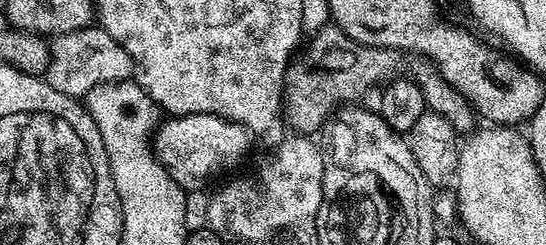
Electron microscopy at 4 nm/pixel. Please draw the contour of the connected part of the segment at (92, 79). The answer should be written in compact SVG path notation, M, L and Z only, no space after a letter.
M99 25L55 36L50 46L53 55L46 72L47 81L67 95L87 97L103 83L122 83L133 78L134 64L130 53L126 53L126 49L122 49L122 45Z

